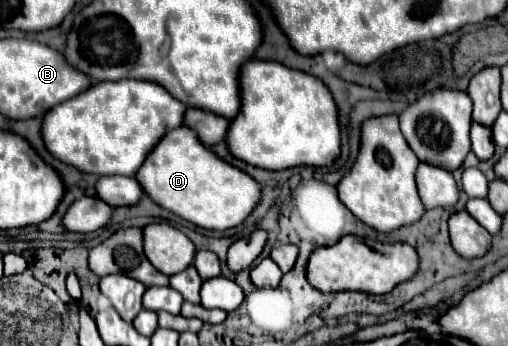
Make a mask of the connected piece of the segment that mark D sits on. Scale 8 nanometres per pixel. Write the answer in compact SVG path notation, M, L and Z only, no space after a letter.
M185 127L165 133L135 177L157 205L185 221L213 231L225 231L241 225L261 201L259 181L223 161L215 151L203 145L193 129Z

